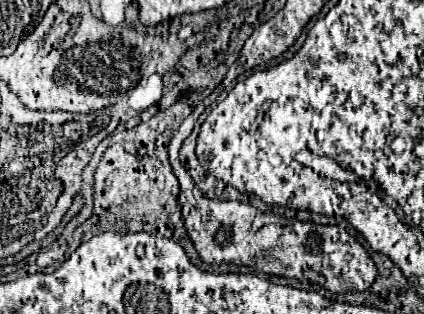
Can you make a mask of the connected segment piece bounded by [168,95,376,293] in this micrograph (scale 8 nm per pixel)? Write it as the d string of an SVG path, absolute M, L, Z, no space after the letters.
M210 95L208 99L204 99L186 119L184 119L184 123L180 125L180 131L172 137L172 141L170 141L170 147L168 147L168 155L170 155L170 163L172 163L172 169L174 169L174 175L178 177L178 181L180 181L180 207L182 207L182 215L184 215L184 225L186 225L186 229L188 229L188 233L190 233L190 237L192 237L192 241L194 241L194 247L196 247L196 251L200 253L200 257L206 261L206 263L216 263L216 265L220 265L220 263L236 263L236 265L246 265L246 267L252 267L252 269L258 269L258 271L264 271L264 273L268 273L268 275L280 275L280 277L296 277L296 279L300 279L300 281L312 281L312 283L318 283L318 285L324 285L326 289L330 289L330 291L336 291L336 293L340 293L340 291L364 291L364 287L370 287L372 285L372 281L376 279L376 265L374 265L374 261L368 257L368 253L366 253L366 249L358 243L358 239L354 239L344 227L338 227L338 225L316 225L314 227L314 223L310 223L310 221L298 221L298 219L288 219L285 215L280 215L283 219L283 216L288 220L285 225L264 225L260 227L260 229L256 229L254 233L252 233L252 221L254 221L254 217L258 215L258 209L256 207L252 207L252 205L246 205L246 203L240 203L240 201L218 201L218 199L208 199L204 193L202 193L202 189L194 183L194 179L188 175L188 171L182 167L182 163L180 163L180 159L178 159L178 151L180 151L180 145L182 145L182 141L190 135L190 131L192 131L192 127L194 127L194 123L198 121L198 117L200 117L200 113L204 111L204 107L208 105L208 103L212 103L214 101L214 97L216 95Z

